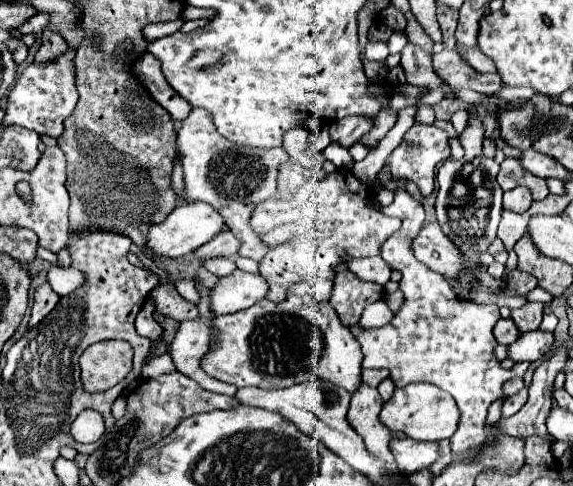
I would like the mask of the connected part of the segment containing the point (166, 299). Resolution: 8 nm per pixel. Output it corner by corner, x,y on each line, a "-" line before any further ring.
167,279
167,283
159,285
155,291
149,293
151,295
151,301
153,301
153,307
157,313
165,315
165,317
171,317
171,319
195,319
199,317
199,311
197,311
197,305
189,303
187,299
181,297
181,293
177,291
173,279

